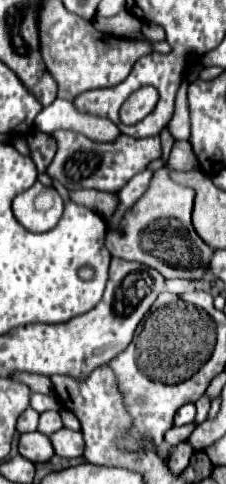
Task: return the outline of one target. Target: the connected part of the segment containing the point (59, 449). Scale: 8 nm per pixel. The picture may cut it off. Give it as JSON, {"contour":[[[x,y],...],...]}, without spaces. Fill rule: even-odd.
{"contour":[[[62,428],[50,436],[54,452],[62,458],[78,458],[84,452],[84,438],[80,432]]]}

